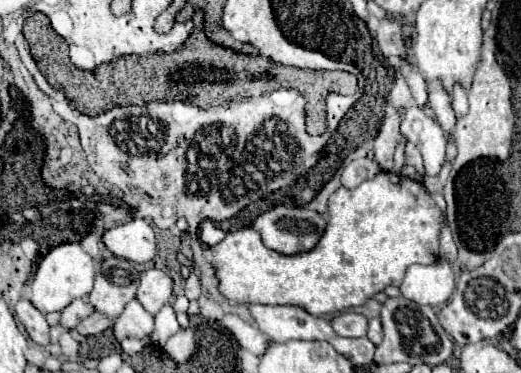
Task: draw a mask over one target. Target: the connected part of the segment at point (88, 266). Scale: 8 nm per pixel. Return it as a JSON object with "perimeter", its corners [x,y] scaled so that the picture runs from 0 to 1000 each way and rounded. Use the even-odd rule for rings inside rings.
{"perimeter":[[[117,651],[102,662],[71,710],[63,764],[60,764],[60,812],[86,845],[94,834],[121,834],[140,802],[171,791],[179,775],[182,700],[155,668],[152,651]]]}

